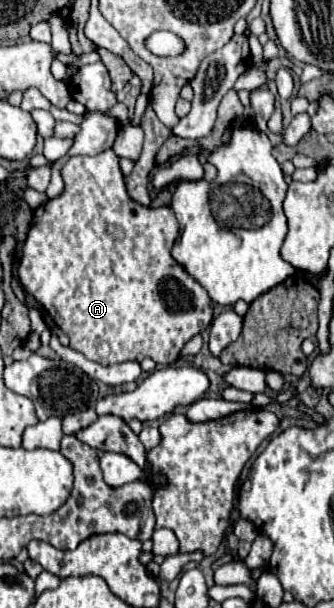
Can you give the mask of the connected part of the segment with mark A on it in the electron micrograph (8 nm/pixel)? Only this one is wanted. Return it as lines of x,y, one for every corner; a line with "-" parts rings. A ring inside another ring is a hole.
106,149
106,151
102,151
98,155
92,155
92,157
72,157
62,167
62,177
64,177
62,195
46,201
44,205
40,205
34,211
34,219
30,223
30,231
28,231
28,237
26,237
26,243
24,243
22,261
20,261
20,267
18,267
18,277
20,277
22,287
30,295
34,295
36,301
42,303
42,307
52,315
54,323
70,337
70,347
84,353
84,357
88,357
88,353
96,353
94,361
98,361
102,365
116,365
116,363
130,361
130,359
142,361
144,357
152,357
160,365
174,365
178,361
180,351
186,345
186,341
190,341
194,335
204,331
212,321
212,301
210,301
208,293
170,255
170,249
172,249
172,245
174,245
174,241
180,233
180,225
178,225
176,215
172,213
170,207
156,207
156,209
154,207
144,207
144,205
140,205
140,203
136,203
128,197
126,187
124,187
124,177
122,177
122,171
120,171
120,157
112,149
-
98,341
108,341
110,349
104,357
98,355

